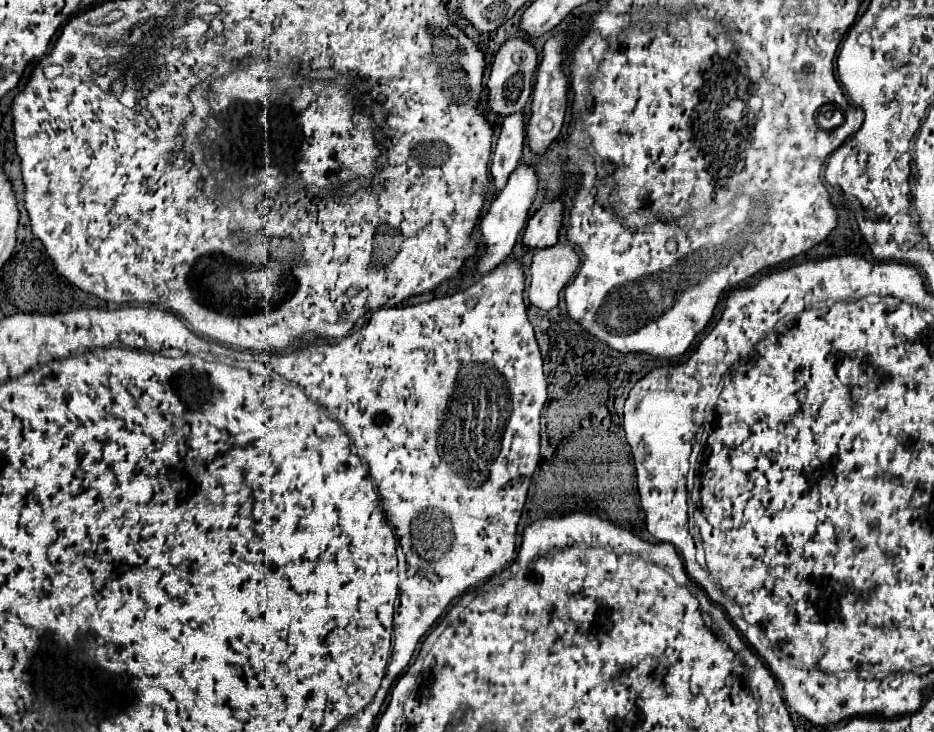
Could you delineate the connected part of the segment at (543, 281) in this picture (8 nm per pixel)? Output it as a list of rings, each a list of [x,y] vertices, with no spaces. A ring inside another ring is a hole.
[[[564,241],[538,249],[530,267],[530,303],[548,311],[558,305],[560,291],[566,287],[570,277],[580,265],[578,253]]]

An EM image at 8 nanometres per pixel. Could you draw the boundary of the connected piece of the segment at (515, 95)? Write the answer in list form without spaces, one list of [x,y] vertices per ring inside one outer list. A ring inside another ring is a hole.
[[[512,37],[504,41],[504,45],[494,57],[490,79],[488,79],[488,95],[490,95],[488,107],[500,115],[510,115],[514,111],[524,109],[532,93],[532,79],[534,79],[536,67],[538,67],[538,55],[534,45],[526,37]]]

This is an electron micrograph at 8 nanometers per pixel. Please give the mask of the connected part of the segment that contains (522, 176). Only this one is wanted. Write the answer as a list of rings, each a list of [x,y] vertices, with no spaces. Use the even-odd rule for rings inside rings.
[[[520,163],[508,177],[508,183],[506,187],[500,191],[500,195],[496,197],[496,201],[490,205],[488,213],[484,215],[482,223],[480,223],[480,229],[482,229],[482,235],[484,235],[484,245],[486,245],[486,253],[480,257],[480,263],[478,263],[478,273],[488,273],[496,267],[496,263],[500,263],[502,259],[506,259],[512,249],[514,249],[514,243],[518,239],[518,233],[520,229],[524,227],[526,223],[526,217],[528,217],[528,211],[530,211],[530,205],[534,203],[536,199],[536,193],[538,193],[538,173],[534,169],[534,165],[530,163]]]

